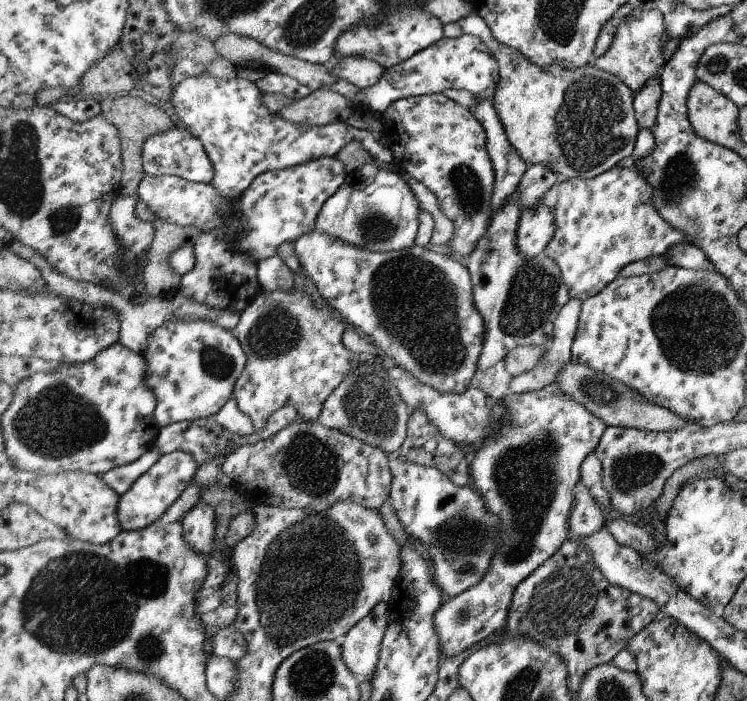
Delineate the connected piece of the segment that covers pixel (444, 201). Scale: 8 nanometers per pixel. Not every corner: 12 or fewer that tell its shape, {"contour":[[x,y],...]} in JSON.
{"contour":[[444,93],[381,114],[393,163],[436,195],[466,260],[492,224],[485,127]]}

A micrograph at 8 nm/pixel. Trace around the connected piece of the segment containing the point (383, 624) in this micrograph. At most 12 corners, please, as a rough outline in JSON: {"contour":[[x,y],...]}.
{"contour":[[388,604],[339,641],[345,664],[372,678],[390,624]]}

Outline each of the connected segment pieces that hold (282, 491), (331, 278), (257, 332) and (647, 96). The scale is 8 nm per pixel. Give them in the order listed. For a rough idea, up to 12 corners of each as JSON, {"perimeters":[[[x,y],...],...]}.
{"perimeters":[[[300,419],[234,449],[252,505],[378,511],[389,454]],[[316,228],[293,243],[328,307],[440,393],[486,328],[456,262]],[[262,290],[234,333],[232,398],[256,431],[319,418],[365,359],[298,290]],[[660,76],[633,99],[638,124],[652,130],[661,100]]]}

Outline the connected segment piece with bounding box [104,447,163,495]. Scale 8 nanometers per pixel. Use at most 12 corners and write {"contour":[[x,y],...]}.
{"contour":[[159,447],[130,465],[117,467],[104,478],[126,495],[163,454]]}

